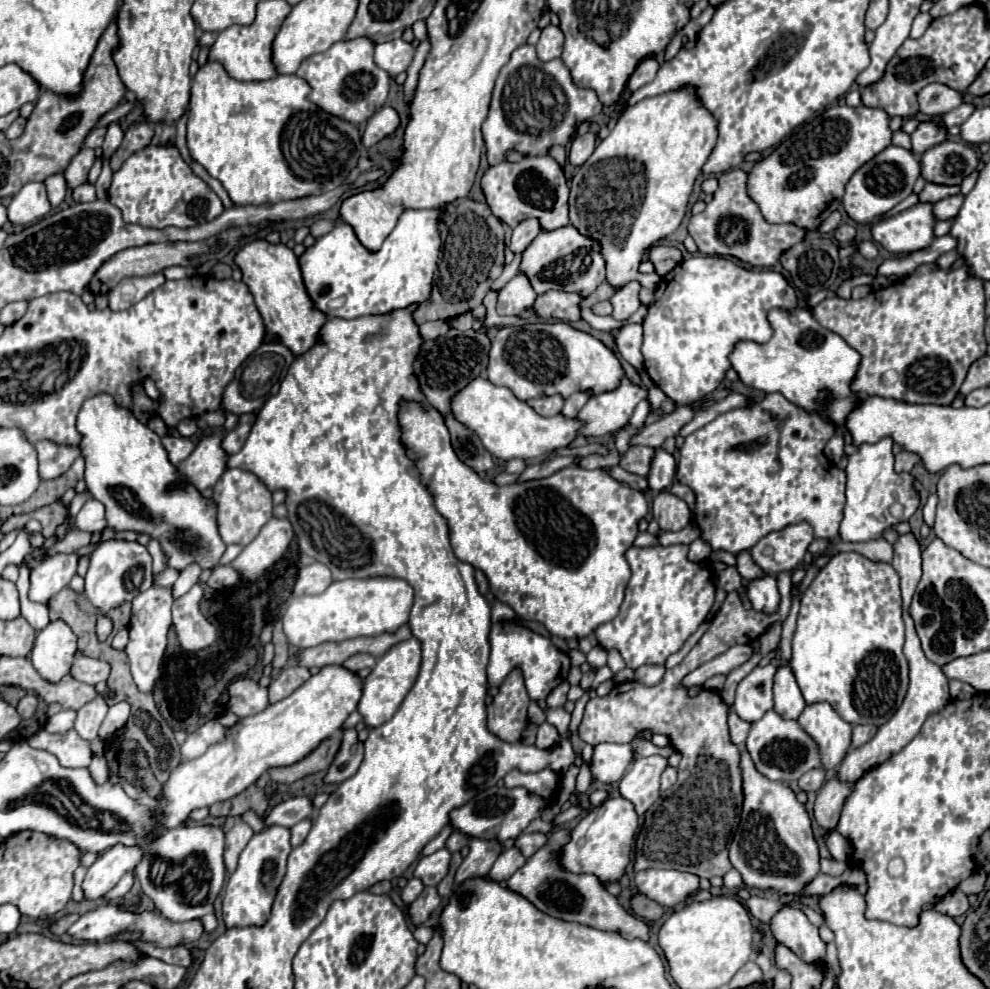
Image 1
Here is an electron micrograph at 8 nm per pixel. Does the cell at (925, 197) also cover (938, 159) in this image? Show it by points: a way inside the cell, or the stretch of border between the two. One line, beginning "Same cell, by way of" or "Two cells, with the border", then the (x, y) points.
Two cells, with the border (927, 182), (936, 183), (936, 185), (960, 186)

